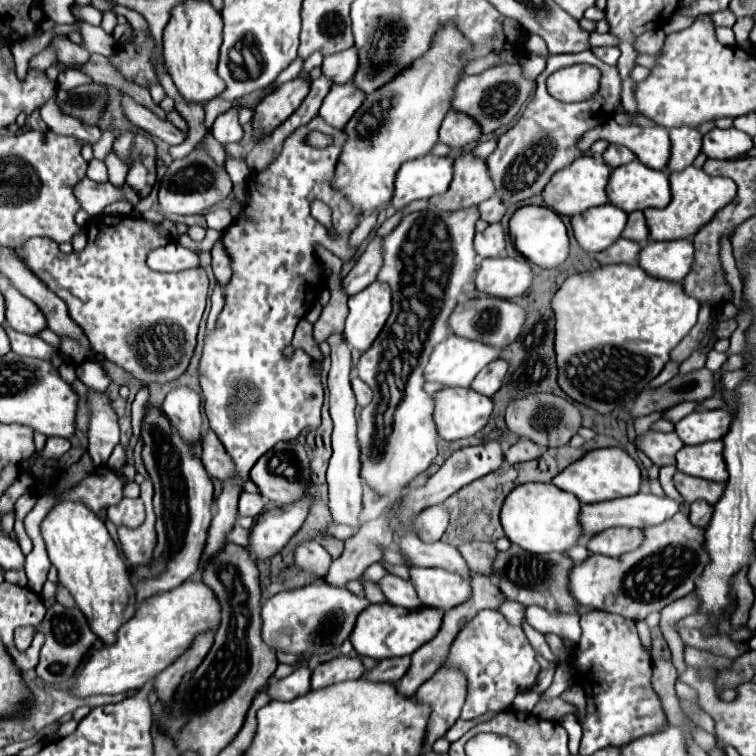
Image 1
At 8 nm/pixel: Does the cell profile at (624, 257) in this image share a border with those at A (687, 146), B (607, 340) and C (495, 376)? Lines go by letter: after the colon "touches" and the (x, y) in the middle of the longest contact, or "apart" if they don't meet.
A: apart
B: touches (624, 263)
C: apart

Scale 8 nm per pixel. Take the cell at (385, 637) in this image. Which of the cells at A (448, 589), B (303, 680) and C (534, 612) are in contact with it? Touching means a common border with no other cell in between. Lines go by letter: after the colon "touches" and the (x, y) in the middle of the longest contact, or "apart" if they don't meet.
A: touches (434, 607)
B: apart
C: apart

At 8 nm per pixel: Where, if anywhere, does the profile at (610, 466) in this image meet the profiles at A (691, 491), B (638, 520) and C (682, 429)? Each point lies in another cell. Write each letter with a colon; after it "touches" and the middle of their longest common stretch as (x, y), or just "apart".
A: apart
B: touches (612, 499)
C: apart

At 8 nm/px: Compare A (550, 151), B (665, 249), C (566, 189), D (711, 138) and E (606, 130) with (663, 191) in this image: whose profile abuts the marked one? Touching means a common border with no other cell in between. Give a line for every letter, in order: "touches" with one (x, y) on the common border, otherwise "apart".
A: apart
B: apart
C: touches (606, 187)
D: apart
E: touches (650, 167)

